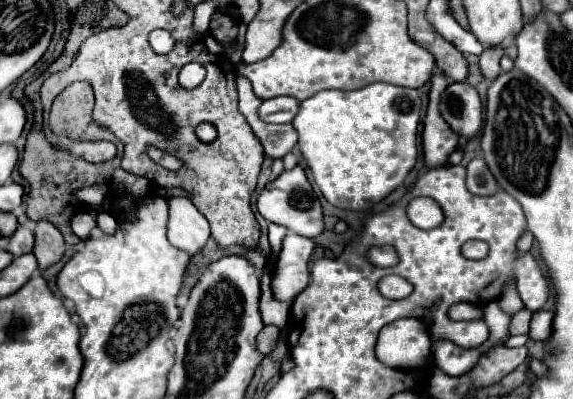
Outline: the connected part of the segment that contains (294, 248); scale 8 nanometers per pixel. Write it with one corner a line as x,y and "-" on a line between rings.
287,233
275,263
275,271
271,275
271,289
277,301
293,303
295,297
307,287
309,283
307,263
313,247
315,245
311,239
305,239
297,233

